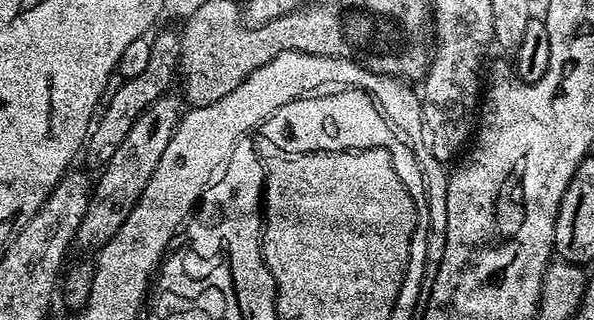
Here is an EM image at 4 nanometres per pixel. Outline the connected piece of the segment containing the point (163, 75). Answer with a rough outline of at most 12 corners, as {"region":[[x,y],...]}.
{"region":[[152,38],[147,67],[122,80],[92,126],[89,161],[103,167],[155,99],[170,92],[181,39]]}

